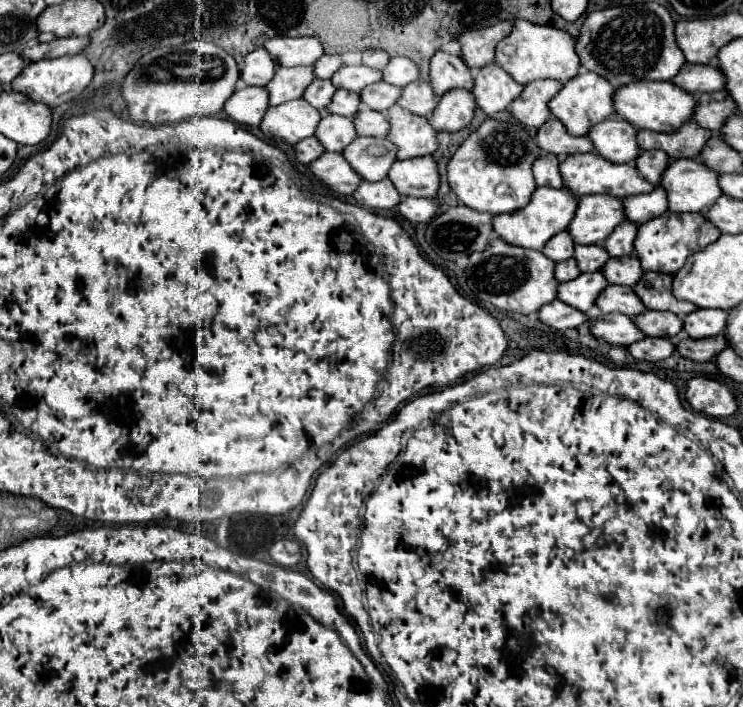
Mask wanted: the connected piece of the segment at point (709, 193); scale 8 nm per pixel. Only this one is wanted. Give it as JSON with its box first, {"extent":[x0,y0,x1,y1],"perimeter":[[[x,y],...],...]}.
{"extent":[661,158,723,212],"perimeter":[[[699,158],[671,162],[661,186],[667,190],[669,210],[673,212],[699,212],[723,194],[717,172]]]}

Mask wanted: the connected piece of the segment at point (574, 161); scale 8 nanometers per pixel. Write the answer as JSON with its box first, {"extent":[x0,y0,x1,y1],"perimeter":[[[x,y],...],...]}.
{"extent":[561,152,655,198],"perimeter":[[[595,152],[569,154],[561,164],[561,176],[577,196],[609,194],[615,198],[627,198],[627,196],[635,196],[635,194],[647,194],[655,188],[651,182],[647,182],[637,172],[637,168],[633,164],[613,164]]]}

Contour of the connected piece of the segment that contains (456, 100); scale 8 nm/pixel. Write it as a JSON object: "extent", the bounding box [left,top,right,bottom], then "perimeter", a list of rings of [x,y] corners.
{"extent":[429,88,477,132],"perimeter":[[[455,88],[455,90],[449,90],[445,96],[441,96],[439,106],[433,112],[429,122],[439,132],[441,130],[457,132],[467,124],[471,124],[475,110],[477,110],[477,104],[471,90]]]}

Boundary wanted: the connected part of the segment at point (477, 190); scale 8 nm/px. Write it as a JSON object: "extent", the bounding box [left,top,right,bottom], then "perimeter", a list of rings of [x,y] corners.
{"extent":[447,118,541,216],"perimeter":[[[487,118],[453,154],[447,166],[447,180],[457,198],[473,210],[489,212],[493,216],[521,210],[537,188],[533,178],[533,162],[539,154],[541,148],[525,126],[519,122]]]}

